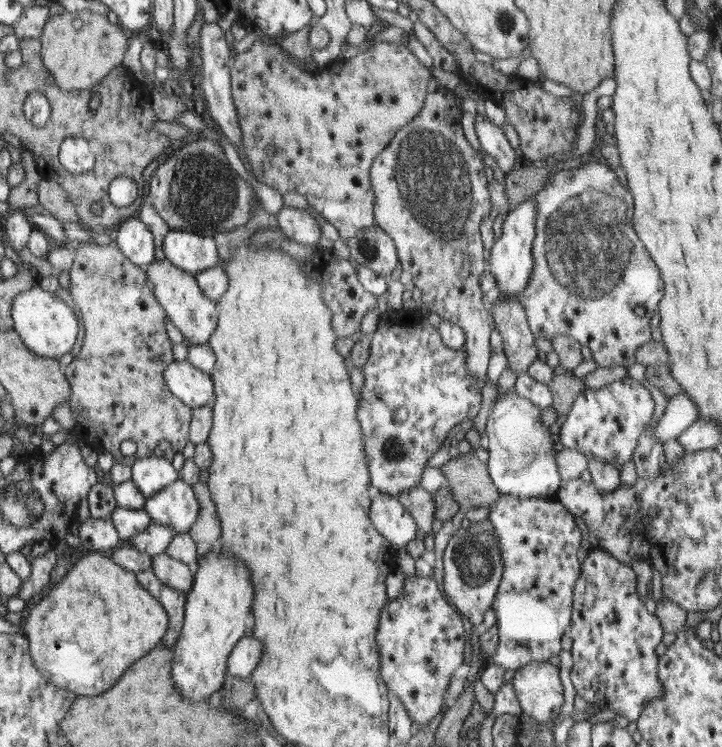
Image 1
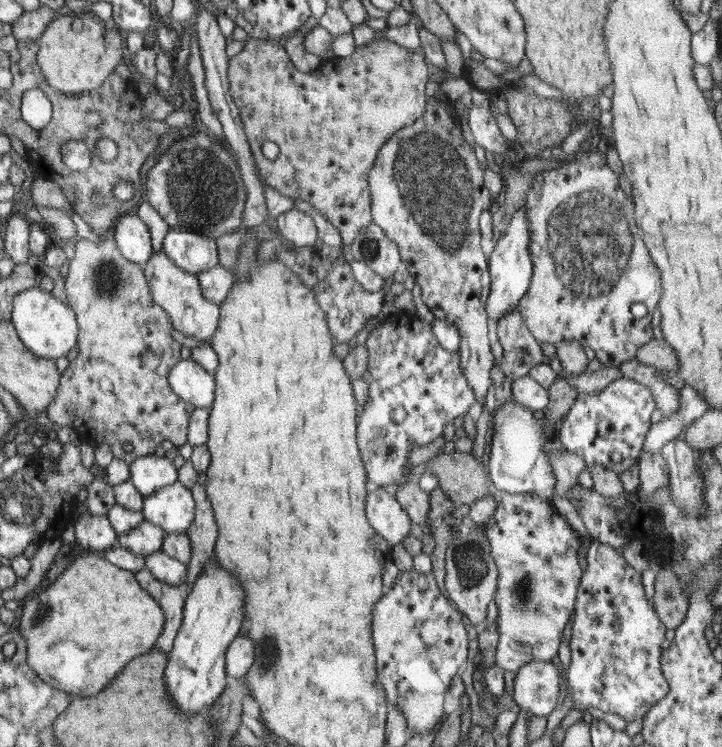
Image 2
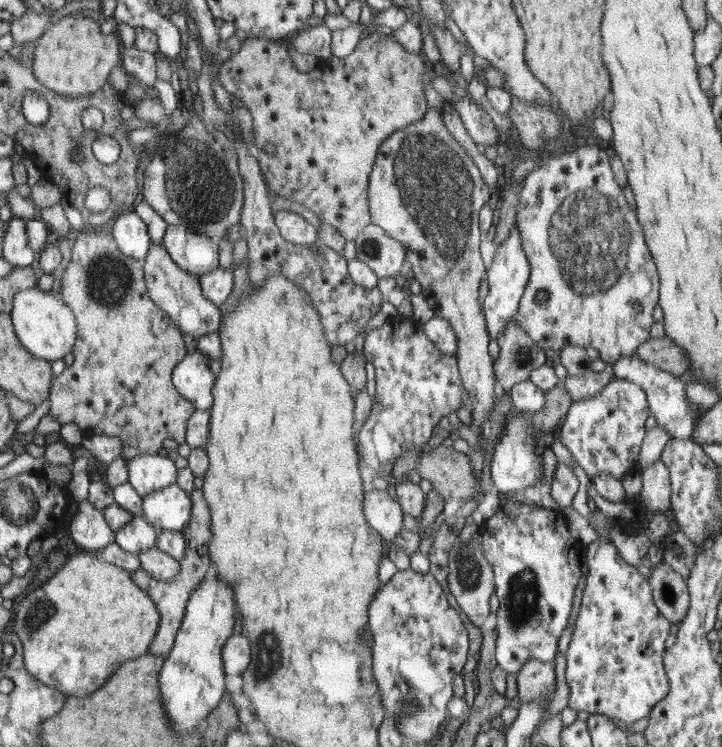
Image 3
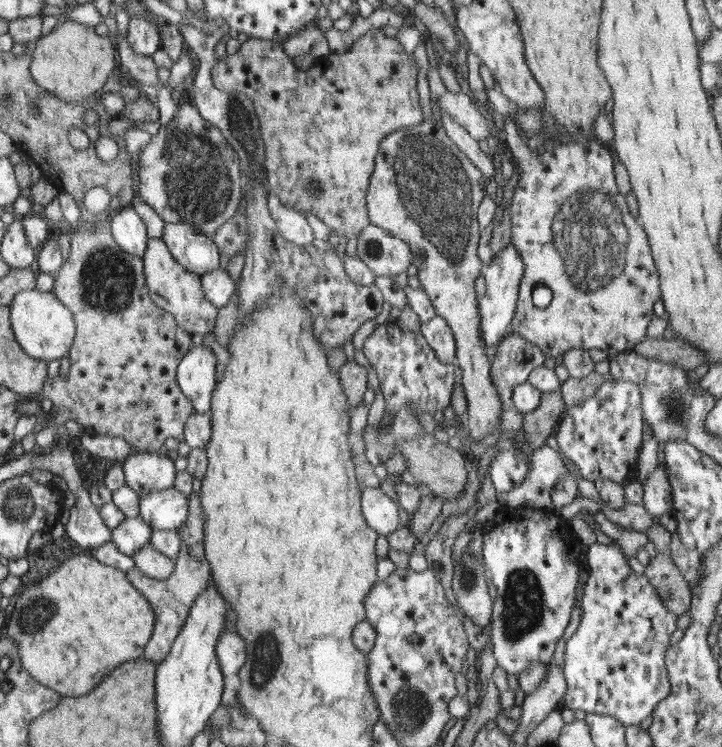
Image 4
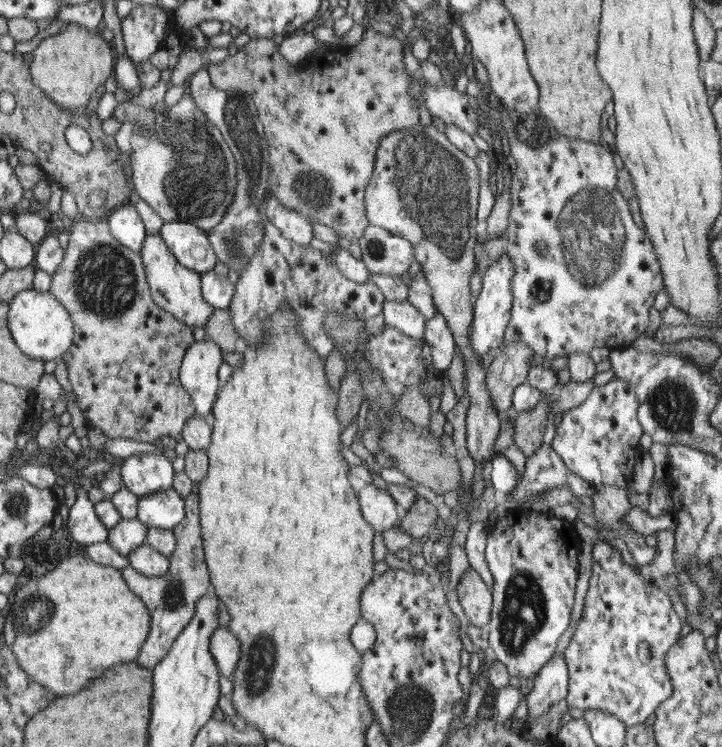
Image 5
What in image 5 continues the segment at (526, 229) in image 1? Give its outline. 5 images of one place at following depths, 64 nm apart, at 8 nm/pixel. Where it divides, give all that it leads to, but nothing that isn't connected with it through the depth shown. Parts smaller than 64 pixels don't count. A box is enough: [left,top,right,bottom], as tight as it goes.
[470,253,516,357]

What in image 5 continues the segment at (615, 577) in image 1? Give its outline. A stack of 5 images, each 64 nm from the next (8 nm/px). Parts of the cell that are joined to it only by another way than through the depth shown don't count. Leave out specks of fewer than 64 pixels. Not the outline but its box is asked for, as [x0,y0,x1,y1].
[563,541,682,727]

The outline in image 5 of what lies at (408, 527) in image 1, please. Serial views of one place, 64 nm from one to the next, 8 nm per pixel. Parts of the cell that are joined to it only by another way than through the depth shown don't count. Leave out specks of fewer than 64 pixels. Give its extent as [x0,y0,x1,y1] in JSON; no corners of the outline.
[358,484,400,533]

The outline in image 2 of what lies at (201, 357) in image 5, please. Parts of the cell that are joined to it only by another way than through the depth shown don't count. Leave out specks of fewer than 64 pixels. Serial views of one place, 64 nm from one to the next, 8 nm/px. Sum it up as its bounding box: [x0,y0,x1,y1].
[169,359,214,408]

